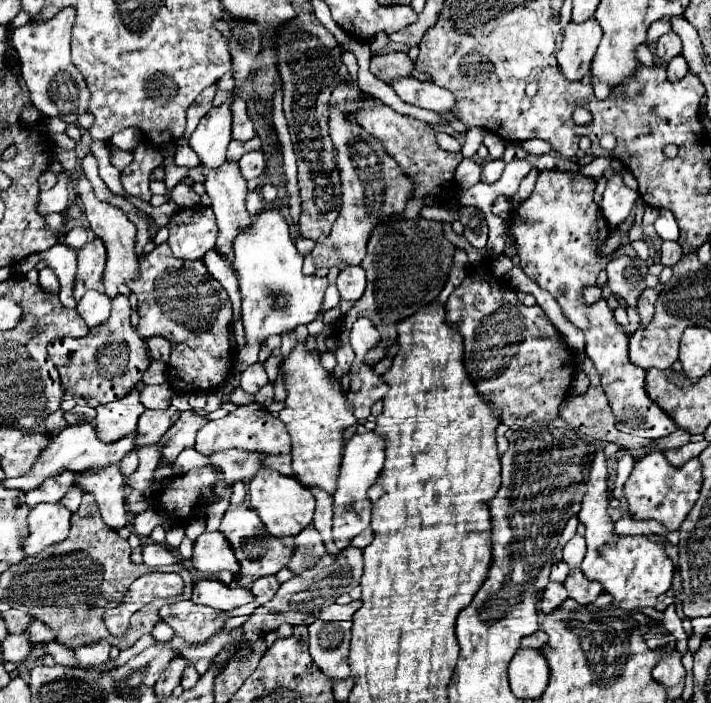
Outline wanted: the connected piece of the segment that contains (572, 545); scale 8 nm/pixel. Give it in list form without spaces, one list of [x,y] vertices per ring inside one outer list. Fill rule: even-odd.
[[[575,534],[567,546],[563,548],[563,560],[571,566],[571,568],[579,568],[581,560],[585,556],[585,538],[581,534]]]

